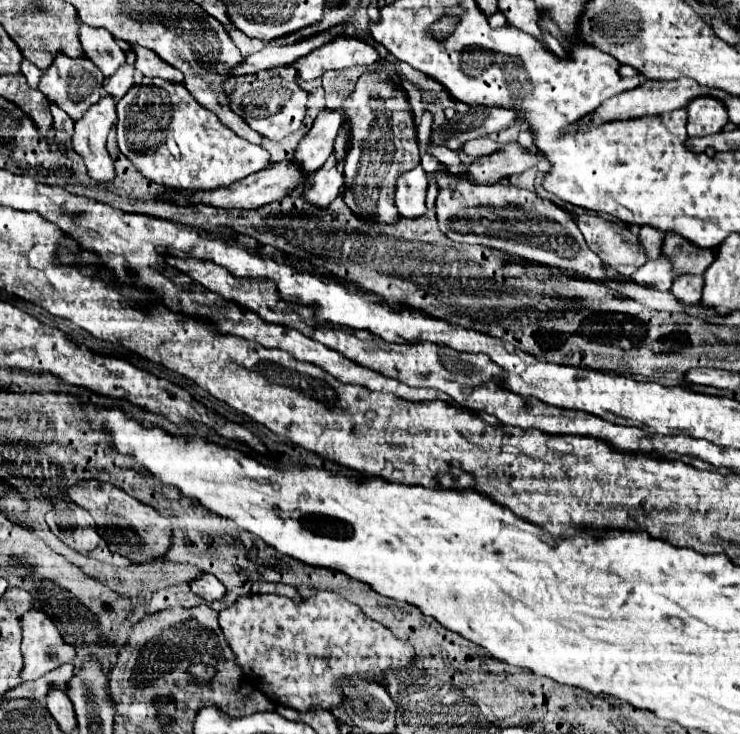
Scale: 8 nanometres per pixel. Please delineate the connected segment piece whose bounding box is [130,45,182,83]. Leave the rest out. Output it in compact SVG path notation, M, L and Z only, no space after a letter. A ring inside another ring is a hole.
M130 45L132 53L136 55L136 69L146 75L146 77L162 77L170 81L180 81L182 83L182 73L162 61L156 53L150 53L150 49L144 49L140 45Z

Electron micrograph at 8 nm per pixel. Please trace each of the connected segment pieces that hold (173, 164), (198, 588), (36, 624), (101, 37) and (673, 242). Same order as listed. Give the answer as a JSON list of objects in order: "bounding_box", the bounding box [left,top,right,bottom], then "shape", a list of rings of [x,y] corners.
[{"bounding_box":[118,87,270,191],"shape":[[[144,87],[132,89],[118,101],[118,147],[120,151],[132,159],[132,163],[140,169],[148,179],[162,183],[166,187],[178,191],[210,191],[218,187],[228,187],[234,181],[244,179],[250,173],[266,169],[270,165],[270,155],[260,147],[242,137],[238,137],[232,129],[222,125],[214,113],[204,109],[186,89],[170,89],[170,91],[146,91]]]},{"bounding_box":[188,573,226,601],"shape":[[[200,573],[200,577],[192,579],[188,585],[190,585],[192,593],[204,597],[206,601],[218,599],[218,597],[222,597],[222,595],[226,593],[224,585],[222,585],[222,583],[220,583],[212,573]]]},{"bounding_box":[20,609,76,681],"shape":[[[30,609],[20,617],[20,625],[22,625],[22,657],[24,657],[24,667],[22,667],[22,681],[36,681],[38,677],[46,675],[48,671],[54,671],[56,667],[64,665],[64,663],[74,663],[76,659],[76,649],[74,645],[68,645],[60,631],[56,629],[56,625],[52,623],[52,619],[40,611],[40,609]]]},{"bounding_box":[78,17,124,77],"shape":[[[78,17],[78,37],[82,41],[84,53],[100,67],[106,77],[110,77],[124,63],[124,51],[118,47],[116,39],[106,33],[106,29],[90,27]]]},{"bounding_box":[662,233,714,275],"shape":[[[674,233],[666,235],[662,253],[670,257],[676,275],[680,273],[700,273],[702,275],[714,261],[714,249],[694,249],[690,241]]]}]

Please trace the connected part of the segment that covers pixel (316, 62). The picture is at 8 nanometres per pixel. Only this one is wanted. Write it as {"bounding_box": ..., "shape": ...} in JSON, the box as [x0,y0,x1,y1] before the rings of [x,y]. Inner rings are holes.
{"bounding_box":[294,37,380,81],"shape":[[[334,37],[328,47],[320,47],[310,55],[298,59],[294,67],[304,81],[316,79],[330,69],[346,69],[354,65],[374,65],[380,59],[376,47],[354,37]]]}

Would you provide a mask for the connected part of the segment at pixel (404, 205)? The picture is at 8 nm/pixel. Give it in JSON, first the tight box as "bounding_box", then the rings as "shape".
{"bounding_box":[396,165,428,217],"shape":[[[420,165],[398,177],[396,207],[402,213],[402,217],[420,217],[426,213],[424,205],[426,187],[428,187],[428,175]]]}

